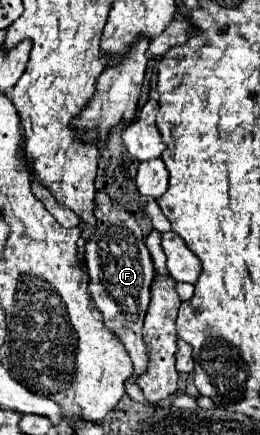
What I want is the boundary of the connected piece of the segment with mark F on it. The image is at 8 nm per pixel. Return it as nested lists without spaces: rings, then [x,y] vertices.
[[[111,199],[95,201],[95,217],[97,217],[97,229],[93,237],[87,241],[87,249],[85,249],[85,263],[87,263],[87,273],[89,273],[87,289],[95,301],[95,307],[105,319],[105,327],[123,343],[125,351],[129,353],[133,361],[135,373],[127,381],[127,389],[125,389],[127,395],[133,401],[157,408],[159,407],[157,404],[147,403],[143,399],[143,393],[135,385],[137,375],[141,375],[147,367],[147,351],[145,351],[145,343],[141,337],[141,329],[143,329],[143,317],[147,313],[147,305],[151,299],[149,295],[151,283],[155,279],[151,255],[145,247],[143,233],[135,217],[123,211],[119,203]]]

